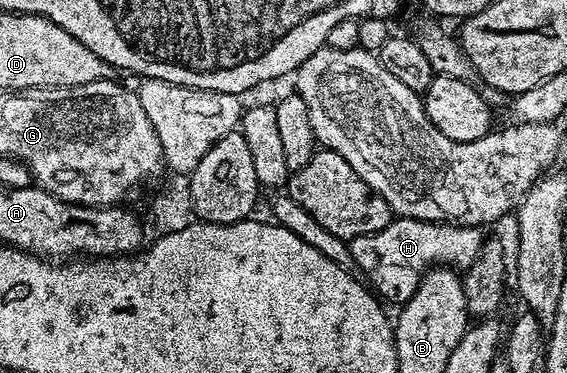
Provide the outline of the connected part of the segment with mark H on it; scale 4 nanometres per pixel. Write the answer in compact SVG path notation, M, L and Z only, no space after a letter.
M395 216L384 227L375 233L349 238L348 244L352 253L352 259L356 259L358 273L368 282L369 288L383 302L395 301L395 306L402 306L416 291L418 284L422 282L422 276L435 265L438 267L453 267L458 271L465 271L472 265L484 242L484 234L481 228L472 225L455 225L453 223L439 223L437 221L421 221L411 217Z

